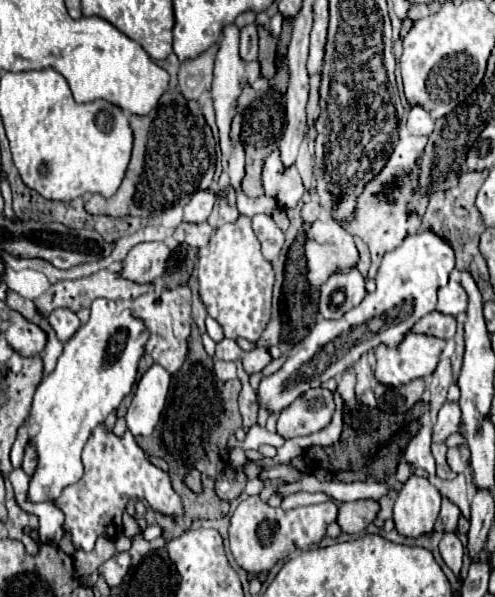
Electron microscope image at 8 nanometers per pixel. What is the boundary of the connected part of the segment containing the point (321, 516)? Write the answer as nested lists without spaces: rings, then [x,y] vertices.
[[[250,496],[238,504],[230,518],[230,550],[234,560],[240,568],[250,574],[268,572],[278,560],[306,550],[312,544],[318,544],[326,536],[326,526],[336,518],[338,508],[332,500],[312,504],[312,506],[298,506],[292,510],[270,508],[258,496]]]

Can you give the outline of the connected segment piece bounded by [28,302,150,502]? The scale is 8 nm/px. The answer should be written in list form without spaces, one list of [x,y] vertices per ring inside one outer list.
[[[114,302],[90,306],[90,320],[64,344],[54,372],[50,372],[36,388],[30,424],[38,434],[30,438],[38,452],[38,468],[30,480],[28,498],[34,502],[50,502],[60,492],[82,478],[82,448],[92,430],[118,408],[122,398],[132,390],[138,374],[138,362],[148,342],[146,324],[132,314],[130,308],[118,314]]]

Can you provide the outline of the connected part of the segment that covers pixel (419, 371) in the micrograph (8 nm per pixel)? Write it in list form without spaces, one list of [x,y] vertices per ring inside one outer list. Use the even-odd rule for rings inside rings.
[[[408,332],[396,348],[380,344],[374,350],[376,352],[374,378],[386,386],[400,386],[400,384],[408,384],[414,378],[424,378],[434,372],[434,368],[438,364],[438,356],[444,350],[444,344],[446,342],[438,340],[436,336],[424,336],[424,334],[414,334],[414,332]]]

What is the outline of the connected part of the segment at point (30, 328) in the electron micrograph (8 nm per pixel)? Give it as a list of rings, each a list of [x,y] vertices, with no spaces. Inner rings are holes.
[[[10,312],[10,326],[4,332],[8,344],[22,356],[36,356],[44,350],[46,334],[40,326],[26,320],[18,312]]]

